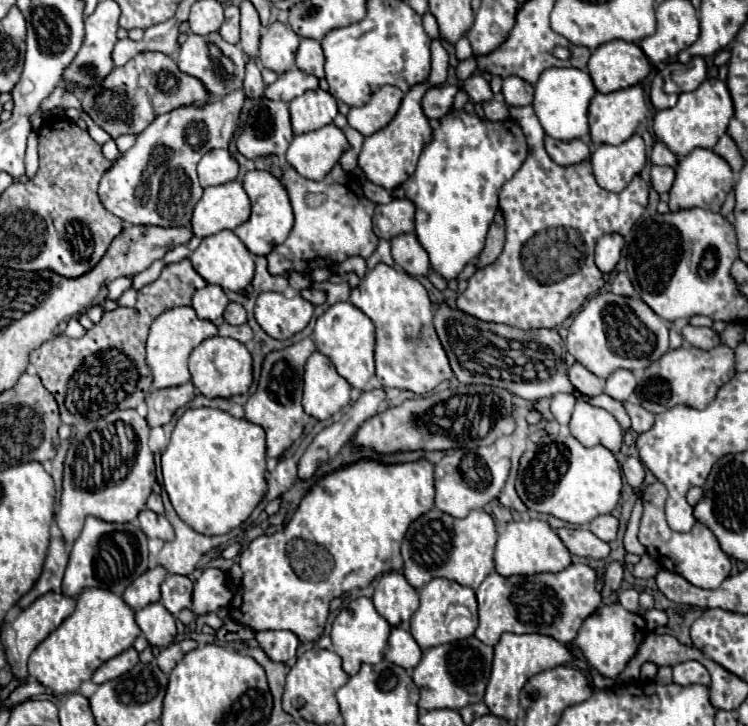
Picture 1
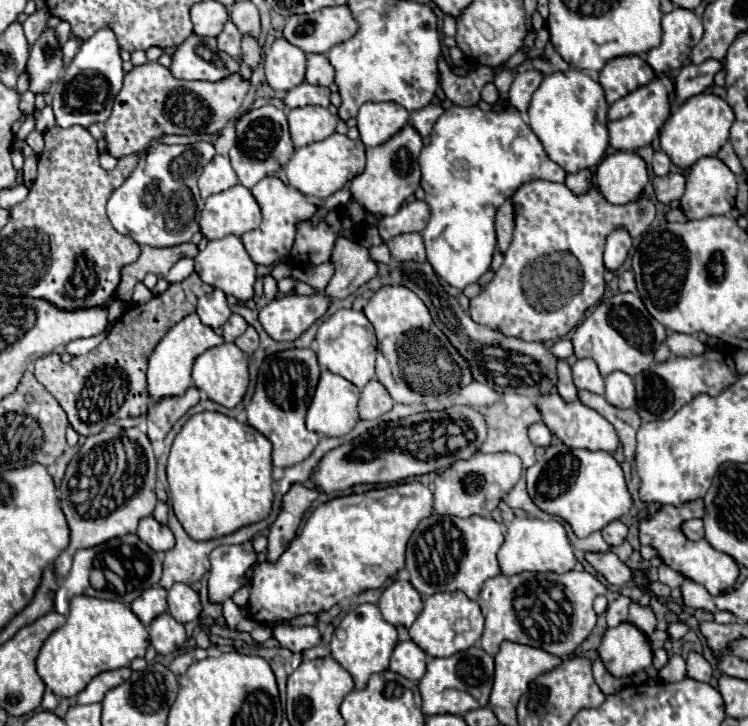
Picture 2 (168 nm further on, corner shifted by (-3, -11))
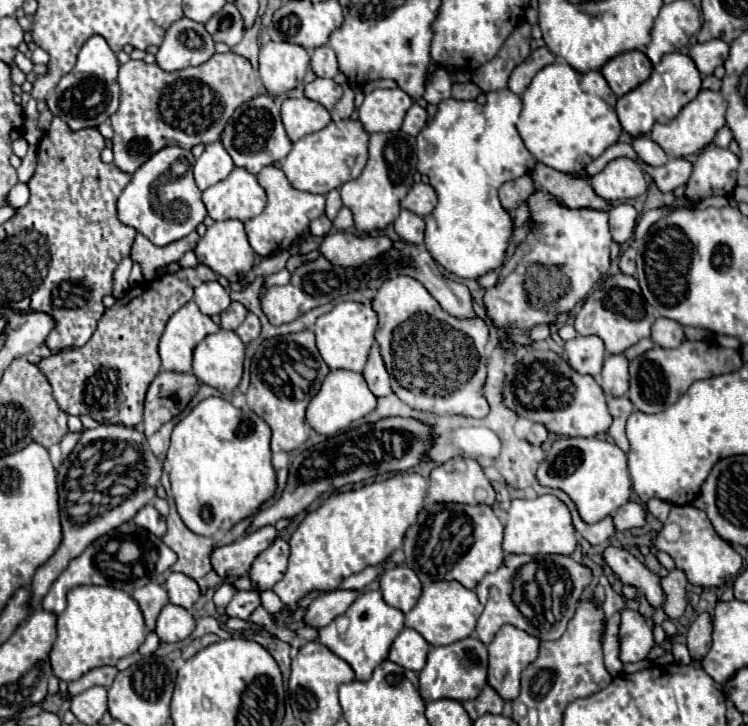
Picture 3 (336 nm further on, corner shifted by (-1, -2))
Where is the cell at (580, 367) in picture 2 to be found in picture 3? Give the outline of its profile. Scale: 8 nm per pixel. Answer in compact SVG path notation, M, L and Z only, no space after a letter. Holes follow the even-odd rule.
M577 335L575 339L565 343L565 353L567 353L569 365L577 373L591 375L591 377L599 379L603 359L605 359L605 347L603 347L603 341L599 337L595 337L595 335L579 337Z

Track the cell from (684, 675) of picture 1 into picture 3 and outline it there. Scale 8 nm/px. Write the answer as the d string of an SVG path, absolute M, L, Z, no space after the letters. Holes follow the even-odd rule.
M703 613L699 615L693 623L691 623L691 629L687 633L687 649L691 653L691 659L695 661L701 661L709 647L711 647L711 621L709 621L709 615Z

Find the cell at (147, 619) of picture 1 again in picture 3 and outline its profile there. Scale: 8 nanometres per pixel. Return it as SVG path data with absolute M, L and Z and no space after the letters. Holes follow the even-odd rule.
M167 603L157 617L155 633L163 643L177 643L189 637L193 627L195 627L195 619L187 609Z

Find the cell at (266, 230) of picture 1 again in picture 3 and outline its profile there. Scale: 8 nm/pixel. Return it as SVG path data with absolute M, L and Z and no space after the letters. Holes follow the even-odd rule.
M273 165L263 167L257 175L259 185L265 189L267 193L267 207L263 209L261 215L249 219L245 223L245 233L249 237L251 247L261 255L261 257L271 257L283 249L287 249L307 227L313 219L317 219L319 215L323 215L325 209L325 197L323 195L313 195L313 193L305 193L295 189L285 173Z

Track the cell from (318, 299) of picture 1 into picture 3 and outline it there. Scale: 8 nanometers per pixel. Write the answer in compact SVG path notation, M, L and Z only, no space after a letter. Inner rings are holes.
M331 233L325 235L319 251L321 255L337 267L361 267L369 259L375 259L383 251L391 249L391 239L387 235L351 235L351 233Z

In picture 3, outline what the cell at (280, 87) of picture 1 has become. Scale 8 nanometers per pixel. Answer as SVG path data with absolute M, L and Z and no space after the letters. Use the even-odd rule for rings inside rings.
M315 79L311 83L305 83L303 87L303 93L305 97L321 103L323 107L327 109L333 109L333 105L341 99L343 91L341 87L333 81L333 79Z

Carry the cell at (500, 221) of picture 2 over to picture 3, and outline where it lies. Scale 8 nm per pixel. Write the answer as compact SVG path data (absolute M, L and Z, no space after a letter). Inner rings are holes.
M519 177L515 181L507 181L503 183L503 187L499 189L499 199L505 211L515 211L519 205L523 205L527 201L527 197L533 191L533 183L531 177Z

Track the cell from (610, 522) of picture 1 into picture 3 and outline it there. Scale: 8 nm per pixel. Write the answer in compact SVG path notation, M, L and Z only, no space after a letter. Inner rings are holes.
M629 501L623 507L619 507L613 515L613 525L617 531L633 529L633 527L643 527L645 525L645 511L641 505Z

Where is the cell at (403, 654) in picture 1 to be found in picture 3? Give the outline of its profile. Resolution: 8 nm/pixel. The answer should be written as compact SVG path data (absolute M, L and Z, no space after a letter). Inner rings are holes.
M403 629L391 645L389 661L411 671L421 671L427 661L427 651L429 651L429 643L417 631Z

